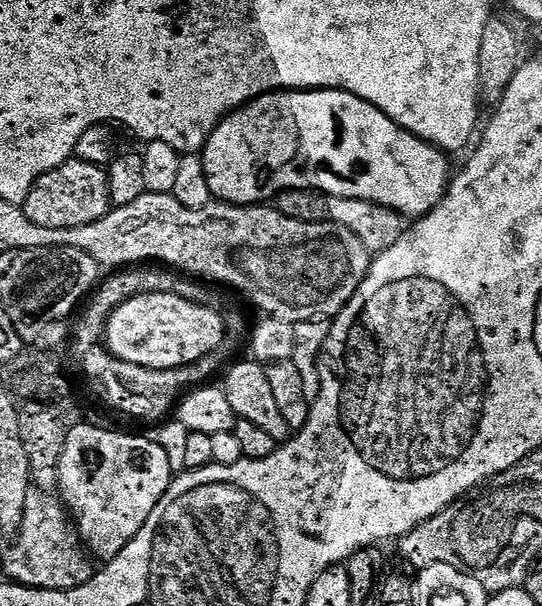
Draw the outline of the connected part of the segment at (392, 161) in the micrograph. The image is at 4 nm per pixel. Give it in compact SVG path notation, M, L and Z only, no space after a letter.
M281 89L274 93L262 93L235 112L228 113L219 122L218 127L209 135L207 144L203 146L201 156L203 173L207 176L212 194L223 203L258 205L278 198L279 194L284 193L286 189L317 189L320 193L332 193L338 197L375 201L379 205L397 210L407 219L418 219L438 207L439 200L447 193L448 184L453 176L453 168L451 169L450 163L447 162L448 154L444 150L432 145L430 141L423 140L417 134L410 133L408 129L398 125L392 117L387 117L373 103L362 101L357 95L346 93L344 89Z

